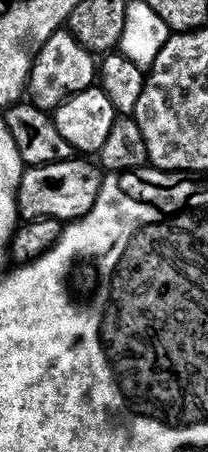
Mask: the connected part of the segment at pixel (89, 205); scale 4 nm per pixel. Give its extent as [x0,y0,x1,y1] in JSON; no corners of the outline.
[19,158,104,222]

